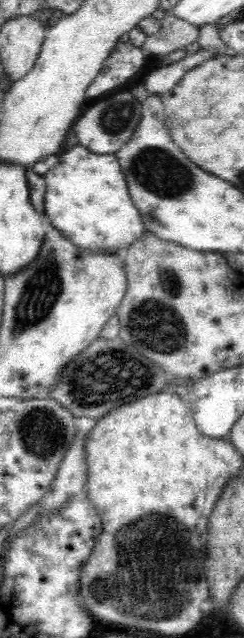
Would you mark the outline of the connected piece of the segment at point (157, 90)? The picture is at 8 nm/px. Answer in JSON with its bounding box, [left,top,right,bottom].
[145,47,217,95]

